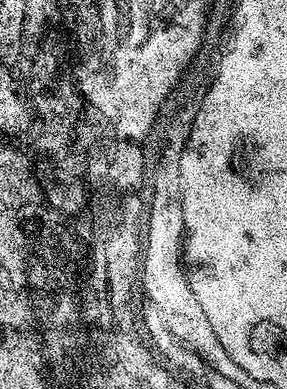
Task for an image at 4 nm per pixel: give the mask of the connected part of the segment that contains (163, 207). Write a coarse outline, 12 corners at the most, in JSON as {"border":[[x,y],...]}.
{"border":[[182,184],[156,186],[148,287],[160,310],[198,310]]}

